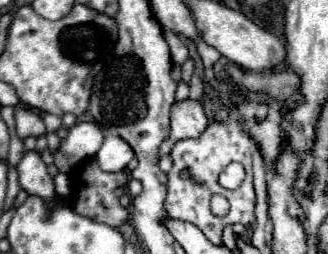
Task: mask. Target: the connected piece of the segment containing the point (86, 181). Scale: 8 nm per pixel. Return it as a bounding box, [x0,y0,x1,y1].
[69,158,129,228]

